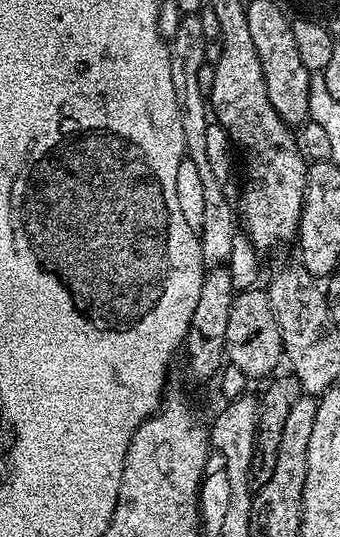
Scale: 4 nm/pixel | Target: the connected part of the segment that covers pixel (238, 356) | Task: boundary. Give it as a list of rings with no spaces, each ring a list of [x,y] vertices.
[[[253,287],[233,296],[230,319],[226,323],[224,355],[227,364],[238,367],[238,371],[242,371],[249,379],[271,378],[279,370],[276,368],[282,365],[284,344],[280,338],[276,316],[268,305],[268,295],[263,288]]]

